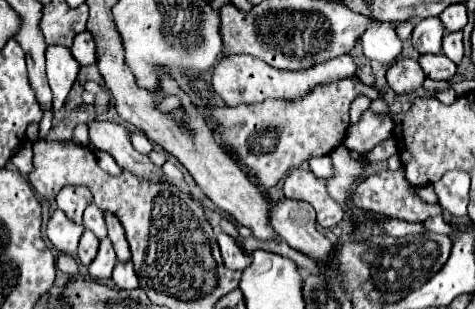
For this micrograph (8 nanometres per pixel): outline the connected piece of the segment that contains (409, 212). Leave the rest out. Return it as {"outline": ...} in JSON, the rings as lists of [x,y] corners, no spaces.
{"outline":[[[402,168],[396,172],[382,170],[378,174],[364,178],[352,194],[352,204],[366,208],[366,210],[372,210],[372,212],[378,212],[378,214],[384,214],[384,216],[390,216],[390,218],[406,220],[406,222],[424,222],[428,216],[442,214],[440,204],[426,204],[416,194],[408,192],[408,182],[406,182]]]}

